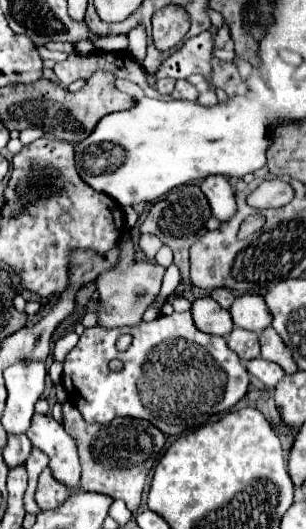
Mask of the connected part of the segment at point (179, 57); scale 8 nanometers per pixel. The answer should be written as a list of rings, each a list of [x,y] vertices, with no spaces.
[[[203,31],[197,37],[191,37],[183,43],[181,49],[177,49],[175,53],[171,53],[161,69],[157,71],[157,77],[171,77],[171,79],[187,79],[191,73],[191,67],[205,67],[207,71],[207,85],[209,89],[215,89],[211,85],[211,61],[213,61],[213,35],[209,31]]]

